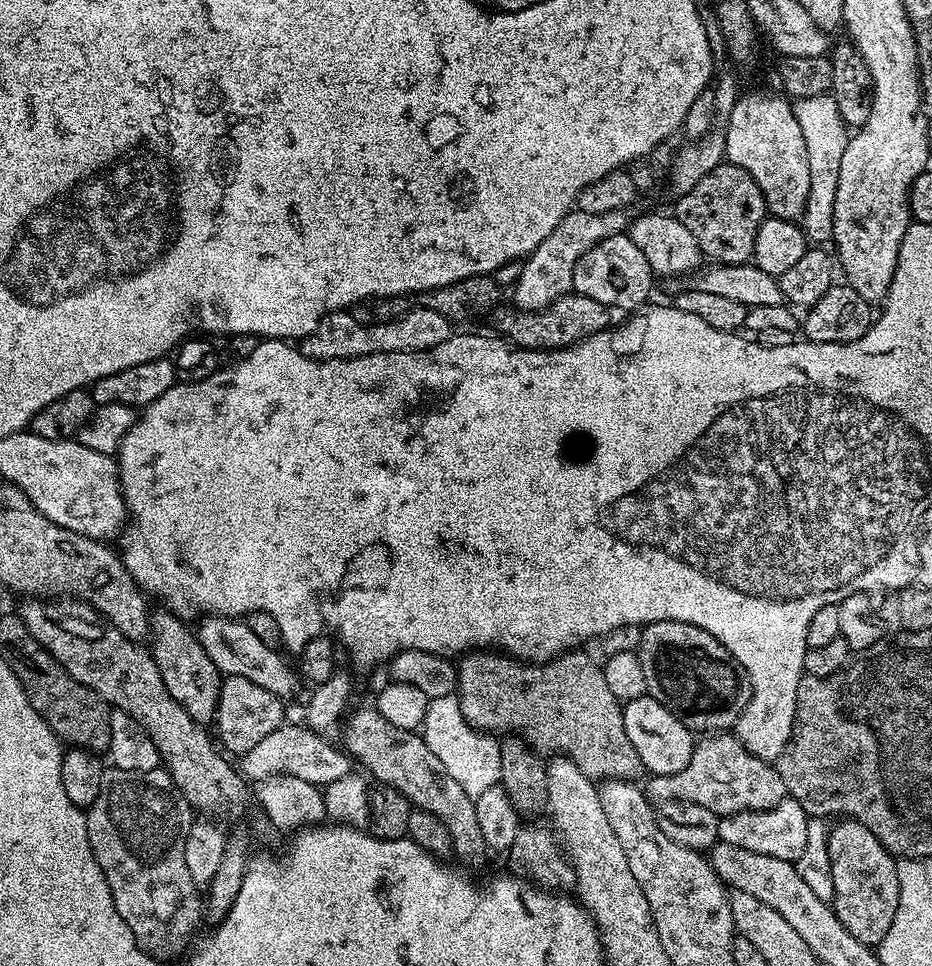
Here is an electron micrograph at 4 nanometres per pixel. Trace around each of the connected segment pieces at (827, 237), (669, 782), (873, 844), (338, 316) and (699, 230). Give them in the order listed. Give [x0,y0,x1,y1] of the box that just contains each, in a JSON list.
[[792,93,850,244],[646,730,786,817],[827,818,898,946],[299,307,454,360],[674,162,769,264]]

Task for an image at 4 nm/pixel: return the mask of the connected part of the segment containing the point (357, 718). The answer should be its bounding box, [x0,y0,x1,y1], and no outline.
[342,707,486,860]

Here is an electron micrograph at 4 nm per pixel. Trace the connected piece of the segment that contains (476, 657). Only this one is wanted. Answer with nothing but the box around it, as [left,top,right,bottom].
[456,650,642,782]

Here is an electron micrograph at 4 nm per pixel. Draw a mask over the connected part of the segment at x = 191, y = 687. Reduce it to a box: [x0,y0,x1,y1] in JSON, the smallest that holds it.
[150,611,221,725]

